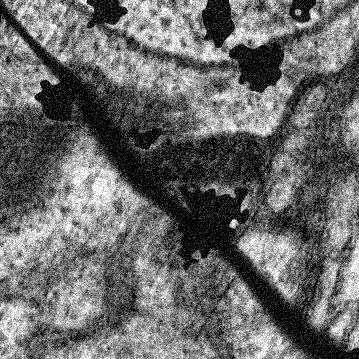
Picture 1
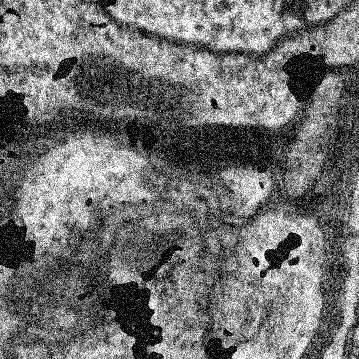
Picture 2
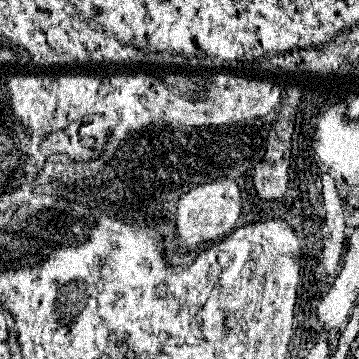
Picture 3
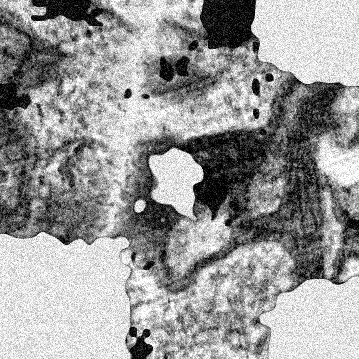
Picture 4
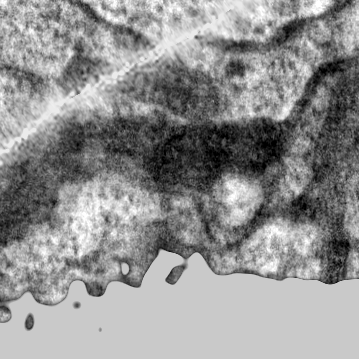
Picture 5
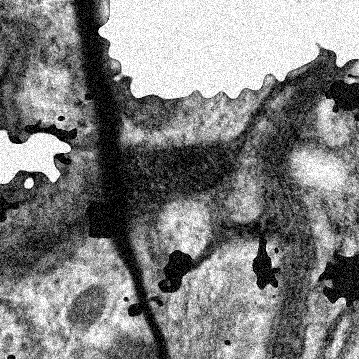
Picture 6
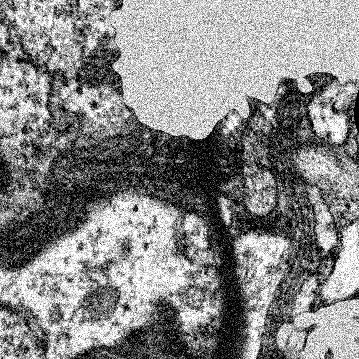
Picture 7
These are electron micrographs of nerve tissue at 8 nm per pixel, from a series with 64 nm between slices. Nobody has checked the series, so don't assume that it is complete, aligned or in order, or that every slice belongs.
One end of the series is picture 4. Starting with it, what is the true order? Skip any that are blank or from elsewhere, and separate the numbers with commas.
4, 3, 6, 7, 5, 1, 2

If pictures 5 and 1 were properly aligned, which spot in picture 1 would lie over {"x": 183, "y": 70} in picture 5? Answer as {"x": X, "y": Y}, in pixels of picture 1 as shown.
{"x": 156, "y": 95}

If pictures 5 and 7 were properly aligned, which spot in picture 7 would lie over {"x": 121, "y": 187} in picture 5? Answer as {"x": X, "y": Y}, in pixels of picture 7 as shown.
{"x": 143, "y": 189}

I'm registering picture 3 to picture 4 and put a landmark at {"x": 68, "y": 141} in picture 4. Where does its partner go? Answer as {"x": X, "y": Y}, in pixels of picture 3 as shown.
{"x": 72, "y": 118}

